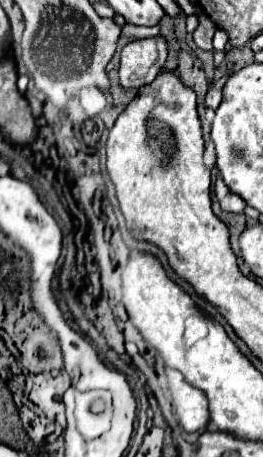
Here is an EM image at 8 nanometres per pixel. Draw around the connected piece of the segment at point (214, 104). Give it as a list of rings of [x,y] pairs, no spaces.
[[[221,77],[219,81],[211,83],[209,93],[207,93],[207,99],[205,99],[205,105],[207,105],[209,109],[217,109],[217,107],[219,107],[219,103],[221,103],[221,91],[223,91],[225,81],[227,81],[227,77]]]

